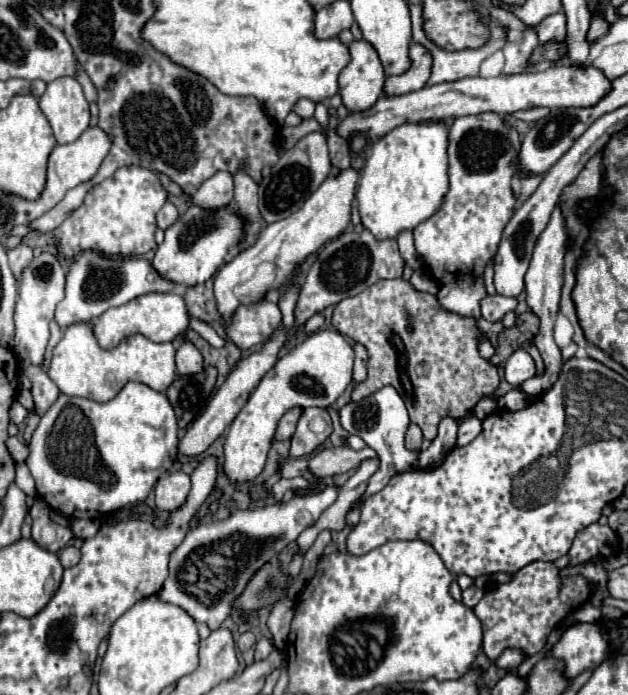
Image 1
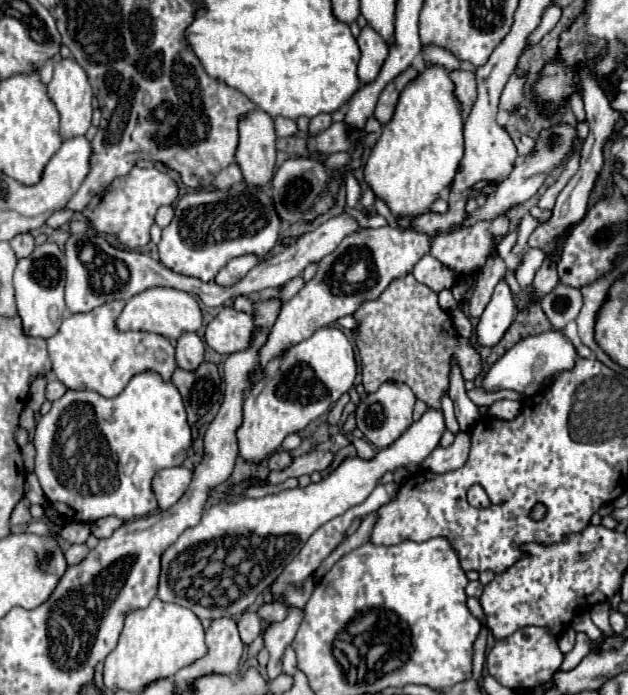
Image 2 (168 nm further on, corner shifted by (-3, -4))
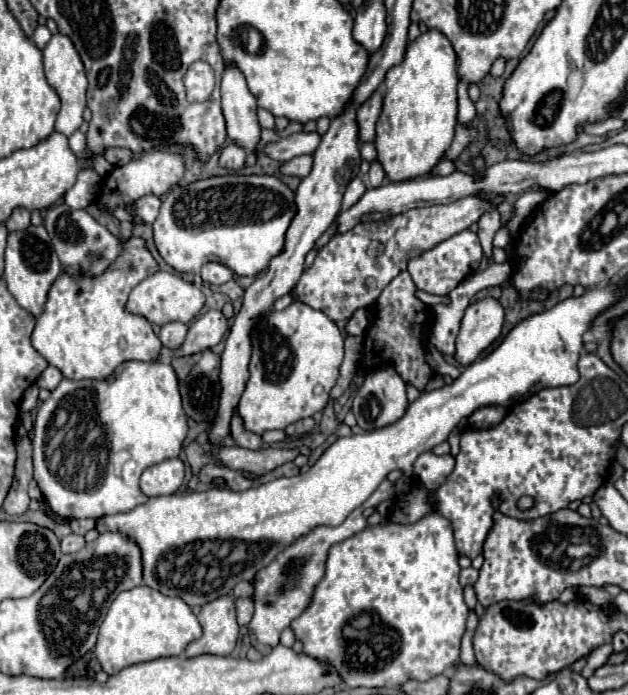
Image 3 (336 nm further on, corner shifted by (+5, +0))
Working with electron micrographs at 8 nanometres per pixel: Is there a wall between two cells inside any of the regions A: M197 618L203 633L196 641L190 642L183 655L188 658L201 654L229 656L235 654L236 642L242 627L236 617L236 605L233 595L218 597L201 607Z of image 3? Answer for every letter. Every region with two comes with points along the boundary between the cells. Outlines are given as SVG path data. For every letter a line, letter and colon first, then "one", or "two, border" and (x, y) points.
A: one

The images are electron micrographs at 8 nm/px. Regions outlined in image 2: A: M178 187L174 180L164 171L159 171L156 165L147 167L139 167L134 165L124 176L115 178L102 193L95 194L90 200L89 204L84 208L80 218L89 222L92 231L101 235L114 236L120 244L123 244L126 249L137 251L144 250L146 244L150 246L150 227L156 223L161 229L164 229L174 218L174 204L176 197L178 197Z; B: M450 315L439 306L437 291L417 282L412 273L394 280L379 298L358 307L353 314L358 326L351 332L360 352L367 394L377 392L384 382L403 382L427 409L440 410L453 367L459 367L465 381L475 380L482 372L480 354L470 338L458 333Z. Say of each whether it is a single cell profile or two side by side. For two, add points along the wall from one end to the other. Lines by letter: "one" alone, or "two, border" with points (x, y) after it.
A: two, border (173, 205), (162, 205), (155, 213), (155, 222)
B: one

